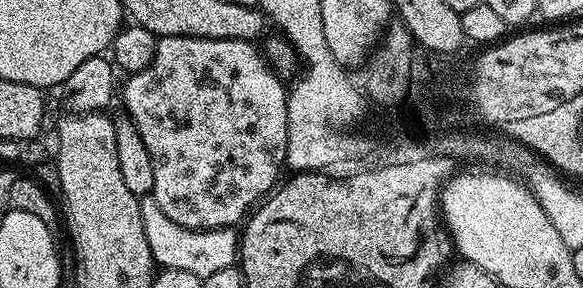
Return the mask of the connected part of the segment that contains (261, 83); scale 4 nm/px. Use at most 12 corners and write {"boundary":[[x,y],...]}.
{"boundary":[[163,35],[121,84],[153,206],[241,224],[287,88],[245,39]]}

